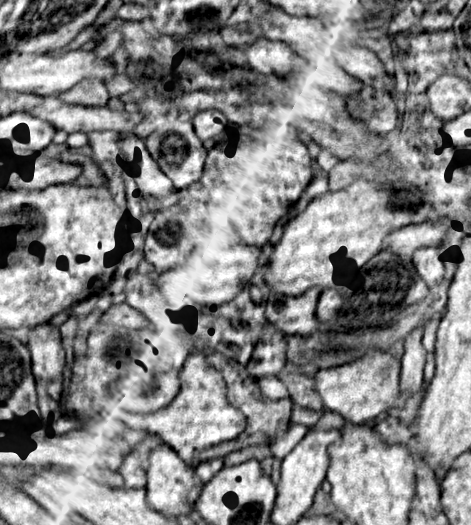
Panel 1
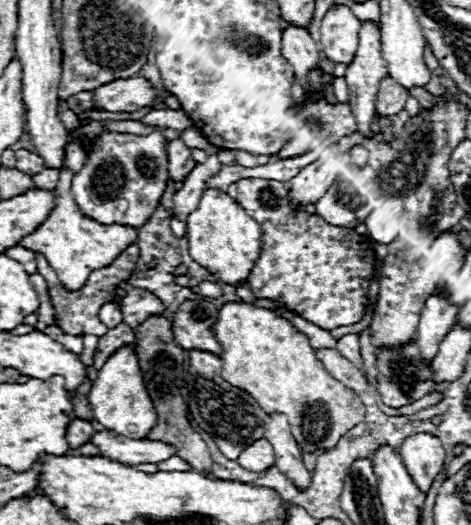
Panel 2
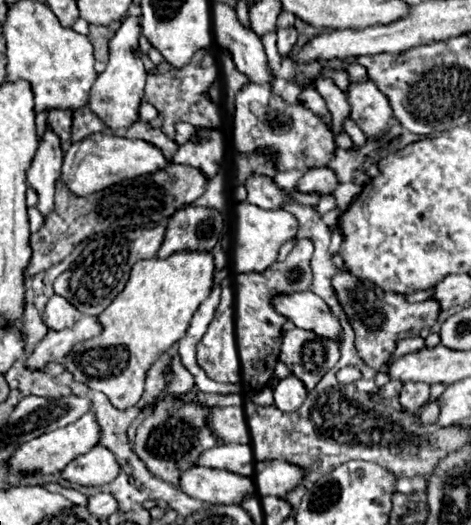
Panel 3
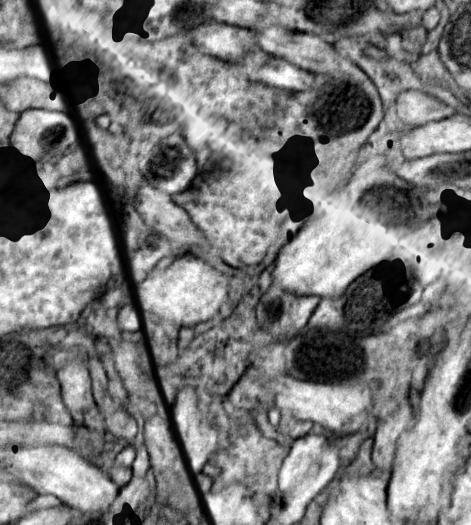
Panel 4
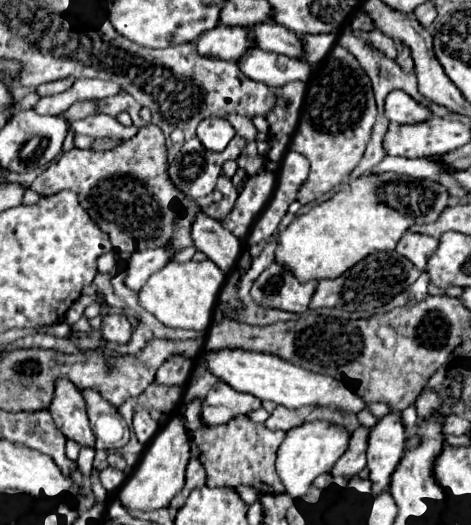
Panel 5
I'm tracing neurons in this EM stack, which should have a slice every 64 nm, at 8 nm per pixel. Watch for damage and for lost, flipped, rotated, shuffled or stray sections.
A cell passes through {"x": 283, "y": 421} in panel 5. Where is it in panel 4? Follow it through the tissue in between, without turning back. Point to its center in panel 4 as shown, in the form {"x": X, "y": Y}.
{"x": 289, "y": 427}

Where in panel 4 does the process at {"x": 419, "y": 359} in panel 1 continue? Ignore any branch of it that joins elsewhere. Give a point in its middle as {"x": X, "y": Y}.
{"x": 398, "y": 424}

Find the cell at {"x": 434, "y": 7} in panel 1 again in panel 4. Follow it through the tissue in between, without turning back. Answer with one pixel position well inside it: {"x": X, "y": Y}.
{"x": 413, "y": 40}

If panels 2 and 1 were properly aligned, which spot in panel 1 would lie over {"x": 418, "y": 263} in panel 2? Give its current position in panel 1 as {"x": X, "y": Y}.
{"x": 250, "y": 94}

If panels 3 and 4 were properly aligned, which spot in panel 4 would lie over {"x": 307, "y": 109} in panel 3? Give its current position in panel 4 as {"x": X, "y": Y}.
{"x": 124, "y": 387}

